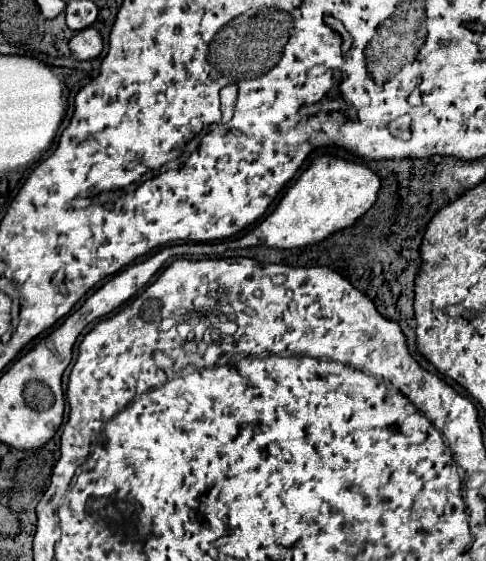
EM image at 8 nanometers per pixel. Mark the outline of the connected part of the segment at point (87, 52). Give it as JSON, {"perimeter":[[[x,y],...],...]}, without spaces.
{"perimeter":[[[93,26],[77,32],[72,41],[70,41],[70,49],[74,53],[76,59],[80,61],[88,61],[100,55],[102,51],[102,36]]]}

